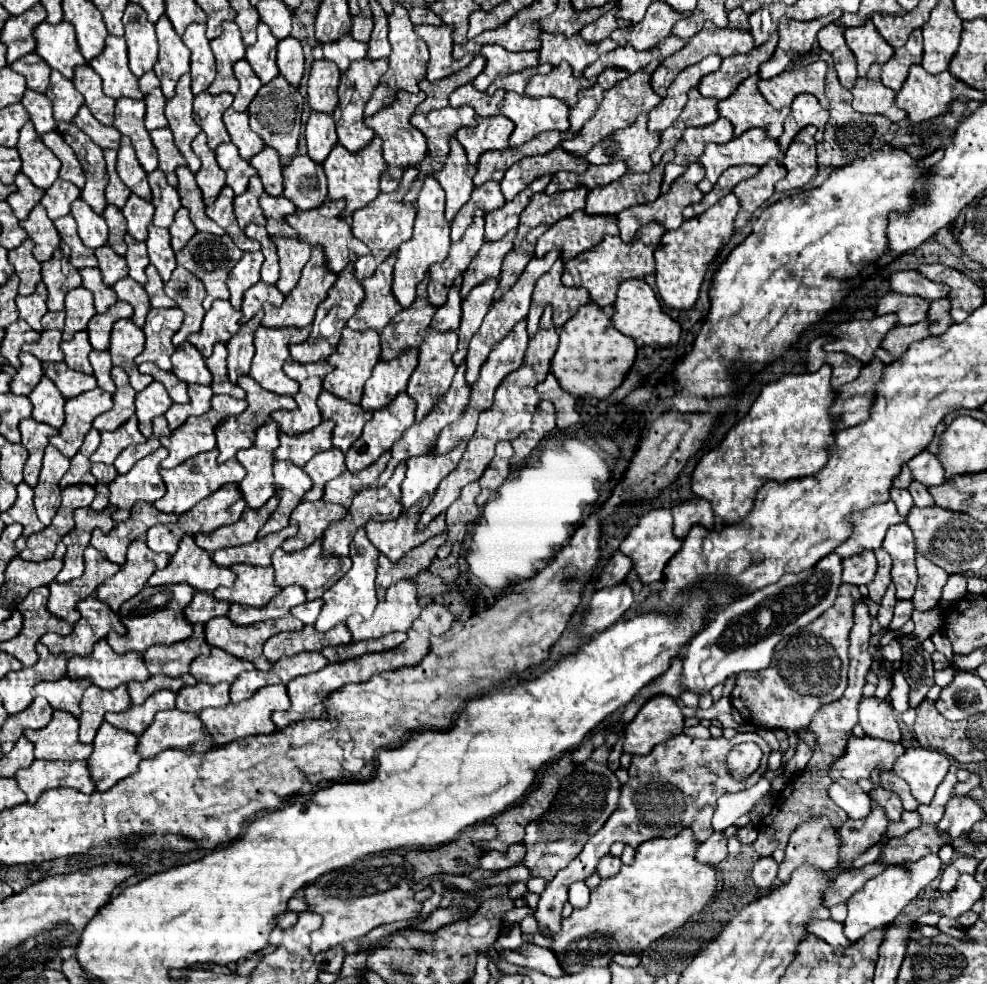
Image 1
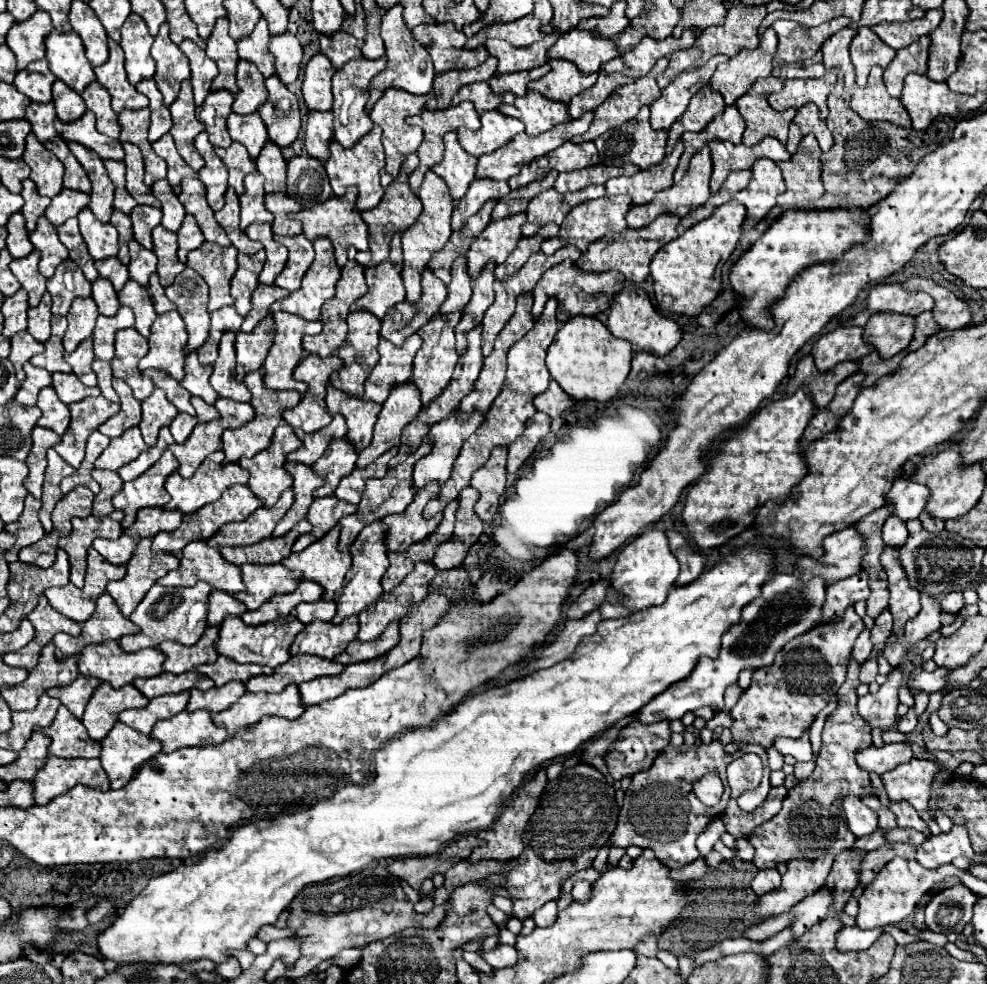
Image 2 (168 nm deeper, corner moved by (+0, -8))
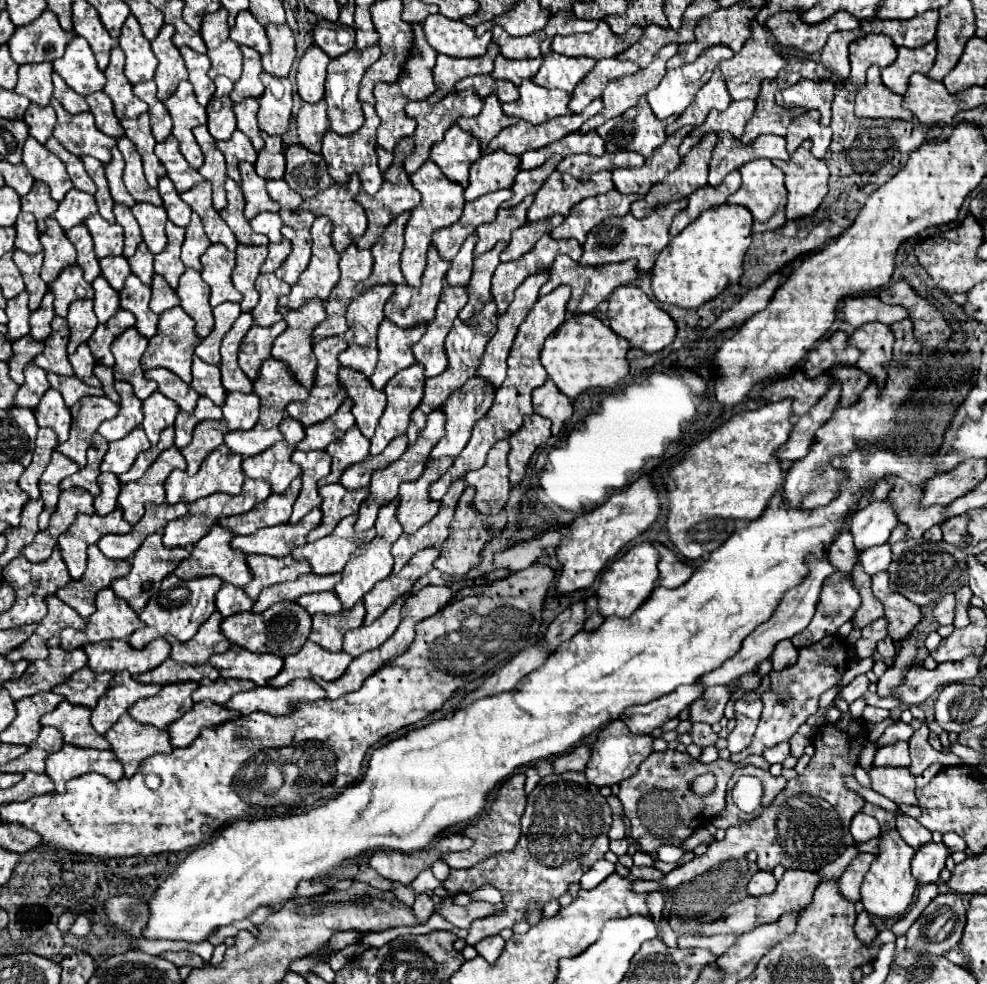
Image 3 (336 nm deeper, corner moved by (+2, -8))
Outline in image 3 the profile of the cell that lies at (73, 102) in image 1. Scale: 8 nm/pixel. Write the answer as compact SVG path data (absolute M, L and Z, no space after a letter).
M57 72L53 74L53 84L55 84L55 98L63 104L63 108L65 108L67 112L77 114L77 112L85 112L85 110L89 110L85 98L83 98L81 94L73 92Z

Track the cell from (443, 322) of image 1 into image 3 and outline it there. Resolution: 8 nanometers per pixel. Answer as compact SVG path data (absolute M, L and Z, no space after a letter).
M469 234L465 244L461 246L461 250L457 252L457 256L451 262L451 270L447 272L447 284L469 284L471 278L471 270L473 270L473 248L477 242L477 234Z

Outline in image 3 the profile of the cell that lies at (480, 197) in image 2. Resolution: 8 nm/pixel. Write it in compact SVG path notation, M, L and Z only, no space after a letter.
M495 150L483 154L475 164L471 164L469 186L465 190L465 200L477 200L483 194L511 188L515 176L519 174L521 158L505 150Z

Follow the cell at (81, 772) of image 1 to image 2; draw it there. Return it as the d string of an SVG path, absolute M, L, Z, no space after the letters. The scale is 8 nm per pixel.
M49 756L45 766L41 770L37 770L37 776L33 780L35 804L43 806L49 800L53 800L55 796L69 792L77 784L83 784L89 788L99 788L99 790L109 790L109 780L97 758L61 760L57 756Z

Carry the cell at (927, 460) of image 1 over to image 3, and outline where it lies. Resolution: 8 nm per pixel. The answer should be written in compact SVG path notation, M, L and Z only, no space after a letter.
M873 502L867 508L859 510L851 520L851 534L855 540L857 552L867 548L885 544L889 540L889 532L897 526L895 514L887 508L887 502Z

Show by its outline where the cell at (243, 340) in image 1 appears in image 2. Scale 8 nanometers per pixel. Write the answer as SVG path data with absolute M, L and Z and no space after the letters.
M267 316L255 326L251 334L245 334L245 332L237 334L237 340L235 340L235 350L237 350L235 380L237 382L243 382L245 374L261 368L265 360L265 352L269 350L269 344L271 344L271 332L273 332L273 322L271 322L271 316Z

